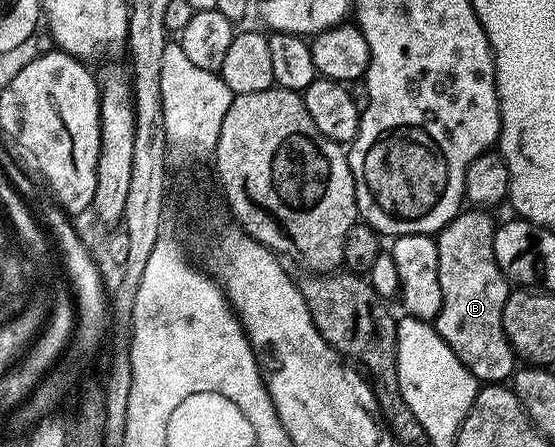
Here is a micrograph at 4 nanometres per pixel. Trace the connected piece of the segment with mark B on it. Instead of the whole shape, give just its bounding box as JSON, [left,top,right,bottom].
[435,208,515,384]

